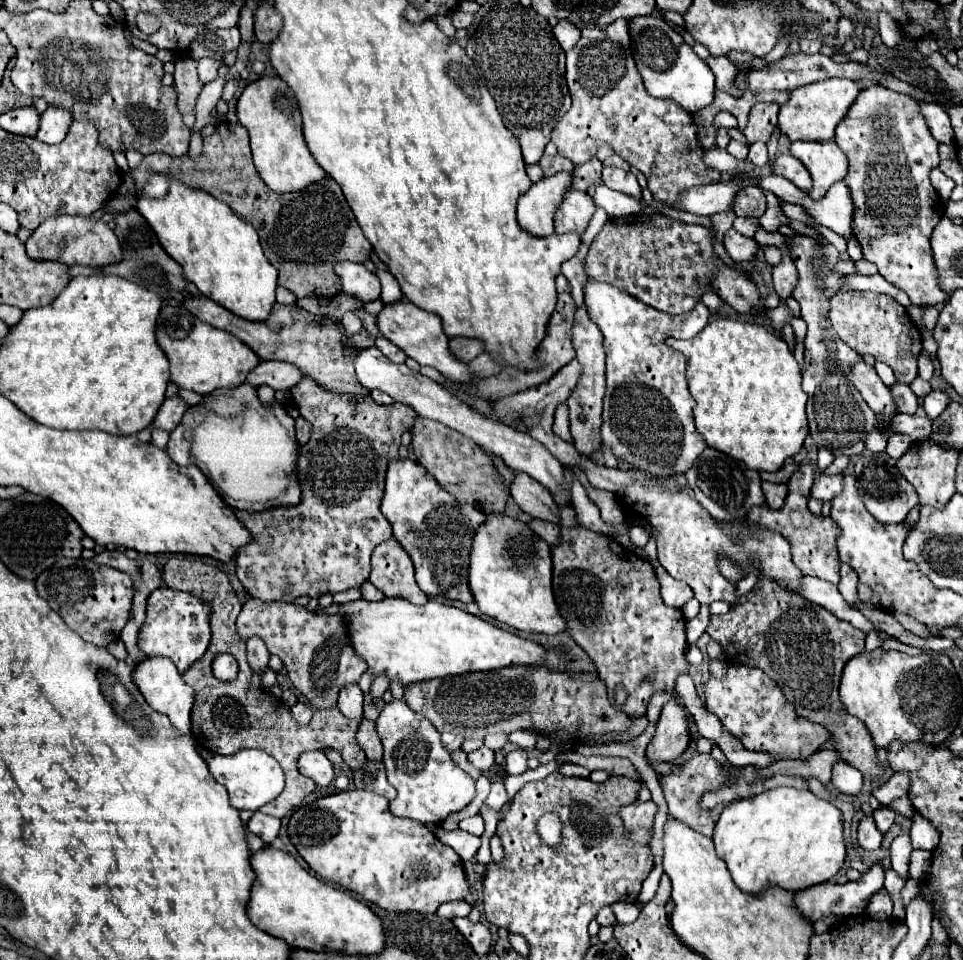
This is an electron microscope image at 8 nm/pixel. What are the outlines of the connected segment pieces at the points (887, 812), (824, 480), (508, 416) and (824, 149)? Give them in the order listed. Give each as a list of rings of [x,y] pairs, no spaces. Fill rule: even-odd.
[[[882,805],[880,809],[876,809],[874,813],[874,819],[876,819],[876,825],[878,825],[878,829],[882,831],[882,833],[886,833],[888,829],[890,829],[890,825],[894,823],[894,819],[896,819],[896,811],[894,809],[890,809],[890,807],[886,807],[886,805]]]
[[[820,475],[820,479],[812,487],[812,497],[830,501],[842,491],[842,483],[844,483],[844,475]]]
[[[572,359],[564,369],[560,369],[552,379],[548,379],[542,385],[536,385],[532,389],[520,391],[516,395],[508,395],[504,399],[498,399],[492,403],[492,413],[490,417],[496,421],[502,421],[506,425],[514,425],[520,423],[526,427],[526,433],[532,435],[536,441],[544,443],[544,447],[548,447],[548,451],[552,451],[552,455],[556,455],[556,459],[560,459],[562,465],[568,467],[576,467],[582,463],[580,453],[574,449],[574,445],[562,441],[560,437],[554,435],[552,431],[552,423],[554,423],[554,411],[560,403],[566,403],[568,395],[572,393],[572,387],[576,387],[576,379],[580,379],[580,363],[576,359]]]
[[[794,141],[790,147],[790,153],[798,157],[806,169],[812,175],[814,187],[808,191],[812,199],[822,199],[826,191],[840,179],[846,177],[848,171],[848,159],[836,147],[836,143],[830,141]]]

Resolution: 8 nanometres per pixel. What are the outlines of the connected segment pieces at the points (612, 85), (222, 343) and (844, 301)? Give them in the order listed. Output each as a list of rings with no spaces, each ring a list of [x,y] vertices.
[[[618,19],[608,27],[592,27],[582,31],[576,47],[566,51],[566,83],[572,97],[572,107],[556,123],[552,131],[552,143],[558,147],[558,153],[570,159],[574,165],[586,163],[598,153],[602,145],[610,145],[616,155],[646,175],[648,189],[652,191],[654,199],[664,203],[676,203],[680,193],[692,187],[720,181],[720,171],[704,167],[704,147],[698,141],[698,127],[692,119],[692,113],[684,111],[670,99],[656,99],[646,93],[642,77],[632,59],[626,19]]]
[[[164,305],[156,323],[156,341],[170,361],[170,381],[180,389],[208,395],[214,389],[234,389],[246,381],[248,371],[258,365],[256,353],[234,335],[202,323],[180,305]]]
[[[870,291],[838,293],[830,301],[830,321],[838,337],[852,347],[856,353],[870,353],[876,361],[892,367],[894,375],[902,383],[912,383],[918,377],[916,359],[922,351],[922,333],[908,317],[908,311],[894,301],[890,295],[880,295]]]

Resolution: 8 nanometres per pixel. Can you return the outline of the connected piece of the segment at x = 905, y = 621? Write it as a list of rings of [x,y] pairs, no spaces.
[[[894,614],[893,616],[905,629],[908,629],[915,635],[925,639],[931,637],[930,632],[926,629],[926,627],[916,621],[913,617],[906,614]]]

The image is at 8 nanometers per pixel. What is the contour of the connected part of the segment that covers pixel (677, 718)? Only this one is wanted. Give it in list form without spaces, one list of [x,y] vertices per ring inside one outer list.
[[[676,699],[664,705],[662,715],[656,725],[656,735],[652,737],[646,759],[654,761],[676,761],[690,743],[688,713],[678,705]]]

